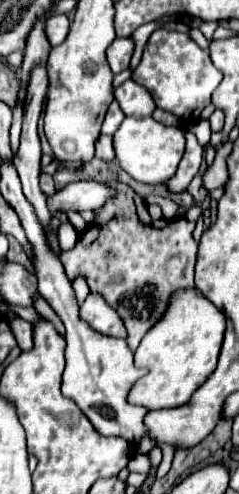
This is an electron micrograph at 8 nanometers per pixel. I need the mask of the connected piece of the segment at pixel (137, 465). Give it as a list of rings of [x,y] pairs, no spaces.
[[[137,453],[137,455],[133,455],[131,459],[129,459],[129,465],[127,465],[127,469],[129,469],[129,473],[131,471],[139,471],[139,473],[147,473],[151,467],[147,467],[145,465],[145,455],[143,453]]]

